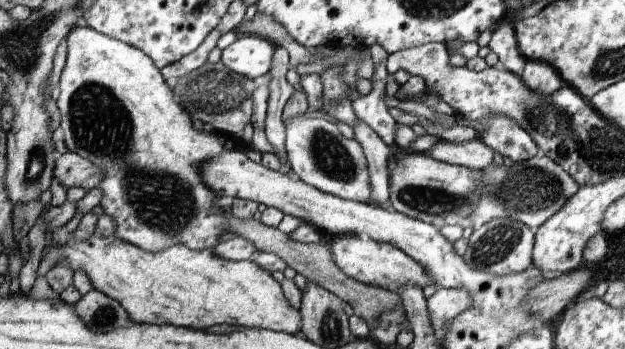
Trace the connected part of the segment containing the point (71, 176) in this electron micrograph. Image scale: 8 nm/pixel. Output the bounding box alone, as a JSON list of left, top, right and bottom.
[54,151,103,191]

